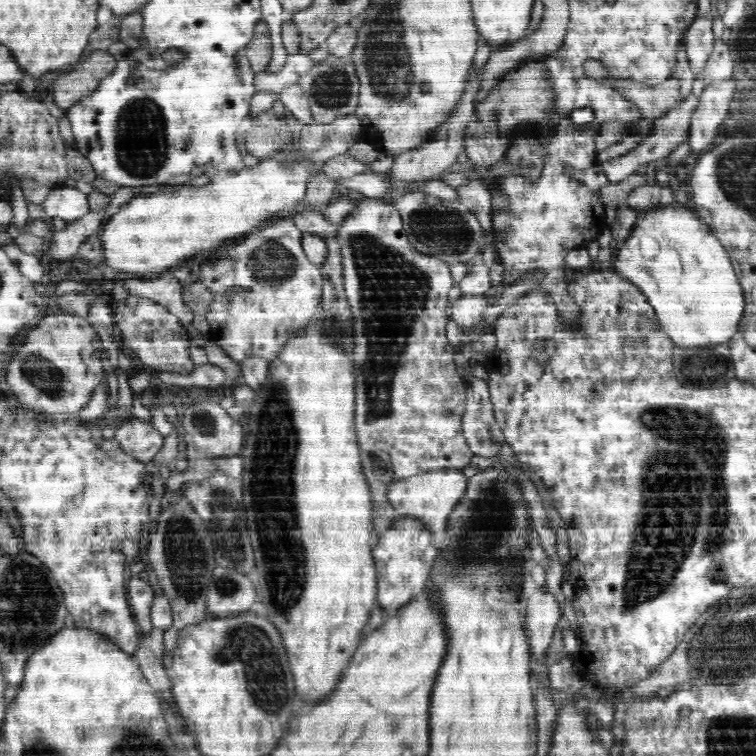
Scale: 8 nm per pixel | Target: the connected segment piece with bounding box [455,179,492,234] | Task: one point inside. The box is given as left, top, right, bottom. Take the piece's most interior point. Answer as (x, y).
(476, 196)

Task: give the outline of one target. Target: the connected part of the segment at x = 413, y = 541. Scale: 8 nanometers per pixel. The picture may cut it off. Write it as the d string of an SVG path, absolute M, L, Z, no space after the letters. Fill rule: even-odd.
M414 516L397 517L393 520L391 528L379 537L378 546L384 548L392 558L376 560L376 604L384 610L398 610L426 588L426 582L433 572L437 558L437 542L434 535L426 530L425 523L420 519L414 519Z

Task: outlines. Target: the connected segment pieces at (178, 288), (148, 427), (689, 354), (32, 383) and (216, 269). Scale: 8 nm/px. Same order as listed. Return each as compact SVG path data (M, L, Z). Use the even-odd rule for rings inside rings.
M168 271L156 278L150 278L150 280L126 280L124 288L130 292L130 295L141 296L164 306L178 317L180 324L185 329L190 328L193 314L186 307L182 296L183 286L174 277L173 272Z
M131 418L115 425L114 439L122 446L122 451L132 455L145 464L149 464L164 444L164 437L150 422Z
M727 343L697 348L674 346L672 356L675 377L684 385L710 387L737 378Z
M70 313L43 314L35 325L21 347L13 348L14 358L8 364L5 382L27 409L46 412L48 416L78 412L105 376L100 362L104 348L97 331L86 316Z
M267 222L258 231L245 234L233 246L224 247L224 254L214 262L201 265L199 275L202 284L214 294L214 302L206 313L206 320L212 328L210 340L219 344L235 361L260 357L274 360L284 349L285 342L297 335L306 325L320 316L323 282L321 267L309 261L302 248L303 232L295 224Z

